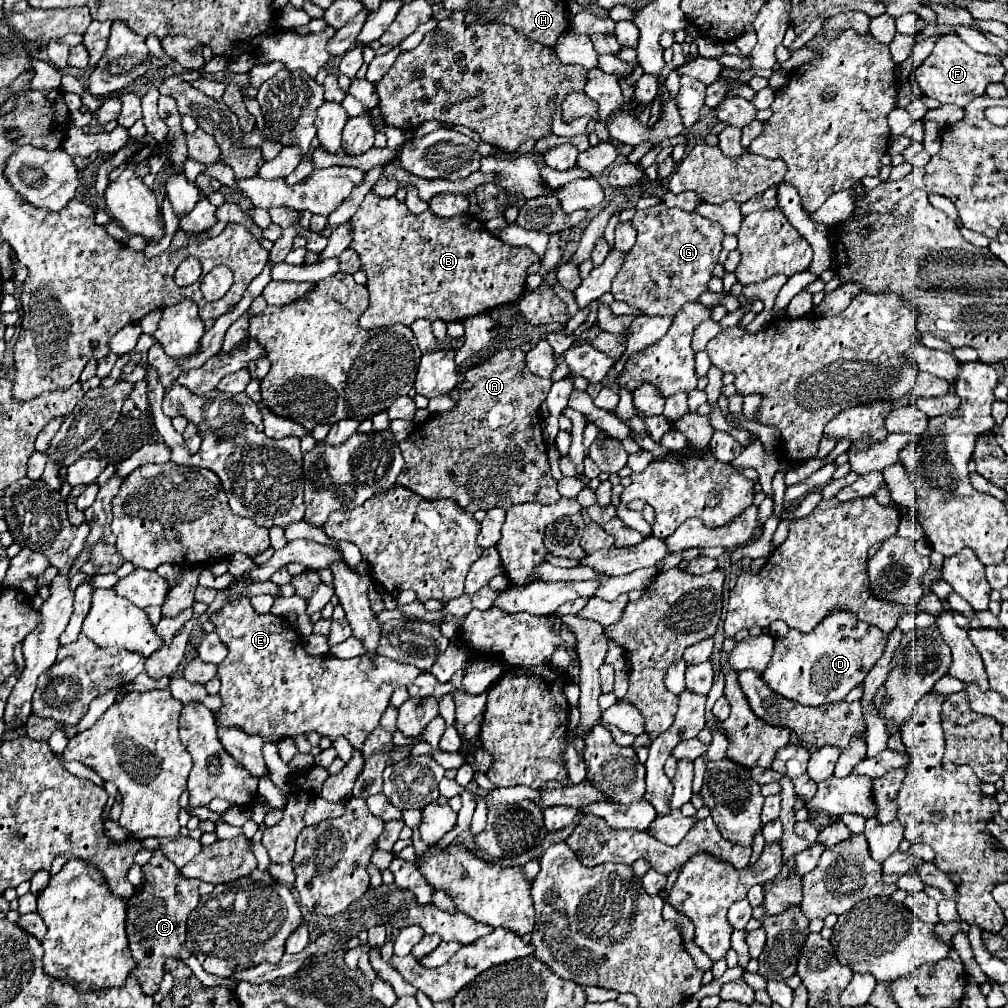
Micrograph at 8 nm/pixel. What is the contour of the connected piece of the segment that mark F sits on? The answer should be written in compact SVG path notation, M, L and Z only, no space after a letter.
M947 33L937 39L931 55L915 69L915 75L927 97L937 99L941 103L953 103L953 105L965 107L973 99L985 95L987 85L1001 83L1005 77L1005 67L1001 65L999 57L979 53L967 47L967 43L959 39L959 35Z

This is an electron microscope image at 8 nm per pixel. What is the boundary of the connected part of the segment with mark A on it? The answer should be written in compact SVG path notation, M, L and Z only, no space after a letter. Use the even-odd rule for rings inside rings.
M511 343L483 365L469 369L459 385L457 405L431 415L399 443L405 467L397 477L397 485L425 499L453 499L471 513L477 509L489 511L493 507L509 509L525 501L553 505L561 499L547 461L539 413L553 381L535 377L525 367L523 349L523 343ZM515 447L523 451L523 469L517 467L513 457L511 449Z

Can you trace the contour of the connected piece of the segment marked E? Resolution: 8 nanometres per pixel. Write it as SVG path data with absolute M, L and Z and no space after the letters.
M235 599L235 601L229 601L223 609L219 609L219 611L211 617L211 621L215 623L217 635L221 637L221 641L223 641L223 643L227 645L227 649L229 649L229 655L219 663L219 675L217 675L217 677L219 677L219 681L221 681L221 691L219 691L219 695L221 695L221 699L223 699L223 707L217 711L215 717L217 717L219 725L237 725L237 727L241 727L245 733L249 733L249 735L259 735L259 737L263 737L263 739L279 741L279 739L283 739L283 737L297 737L297 735L305 735L307 731L317 731L317 733L321 733L321 735L329 735L331 739L335 739L337 735L343 735L353 747L361 749L361 747L363 747L363 741L365 741L365 737L371 733L371 729L377 729L377 727L379 727L379 719L381 719L383 711L385 711L387 705L389 705L391 693L393 693L397 687L401 687L401 685L409 685L409 683L421 673L415 665L397 663L397 661L387 659L387 657L377 657L375 661L367 659L365 655L353 657L353 659L337 659L337 657L333 657L333 655L311 657L311 655L307 655L305 649L303 649L301 635L295 633L293 625L291 625L287 619L277 617L277 615L271 615L271 613L267 613L267 615L255 613L255 609L251 607L249 599Z

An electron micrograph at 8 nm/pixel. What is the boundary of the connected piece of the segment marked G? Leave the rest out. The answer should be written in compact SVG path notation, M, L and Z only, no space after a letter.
M657 203L649 209L637 211L631 219L633 229L637 231L637 241L633 249L627 253L619 273L613 279L611 293L615 301L625 301L627 305L639 309L651 317L675 317L685 303L697 301L709 287L713 277L713 267L717 265L717 257L721 253L721 241L725 237L723 227L715 221L707 221L699 217L699 213L687 213L683 209L669 209L665 203Z

